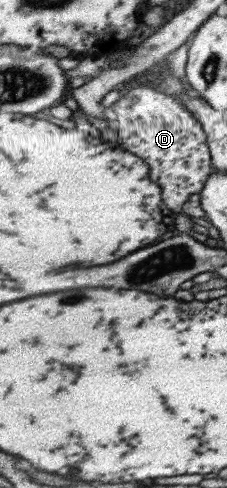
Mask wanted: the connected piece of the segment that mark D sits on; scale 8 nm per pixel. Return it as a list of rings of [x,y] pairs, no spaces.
[[[149,84],[134,86],[127,90],[110,107],[102,108],[103,120],[108,127],[116,130],[119,145],[126,152],[141,158],[148,166],[149,177],[152,182],[160,186],[161,201],[166,208],[175,214],[181,213],[181,206],[190,194],[198,194],[201,191],[203,182],[211,171],[211,158],[206,144],[205,132],[200,123],[192,116],[189,110],[173,95],[168,95],[159,91]]]

